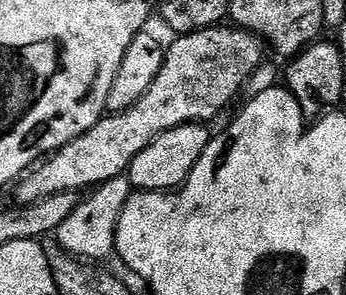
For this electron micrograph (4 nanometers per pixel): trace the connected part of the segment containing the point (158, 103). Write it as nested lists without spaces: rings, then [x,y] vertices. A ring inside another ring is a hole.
[[[219,26],[216,28],[205,28],[199,32],[188,32],[177,37],[178,40],[172,43],[166,50],[166,61],[156,74],[156,82],[148,86],[148,94],[123,112],[111,112],[102,117],[92,130],[80,134],[70,144],[65,144],[63,148],[58,149],[49,158],[43,159],[29,174],[23,175],[17,181],[19,205],[35,204],[52,194],[61,192],[78,192],[93,189],[95,186],[108,182],[112,178],[123,175],[129,169],[130,163],[140,154],[140,150],[148,147],[160,134],[172,130],[176,126],[185,124],[197,124],[199,122],[210,122],[213,116],[218,116],[238,94],[245,89],[250,76],[262,65],[264,55],[262,48],[264,44],[253,32],[245,31],[237,26]]]

